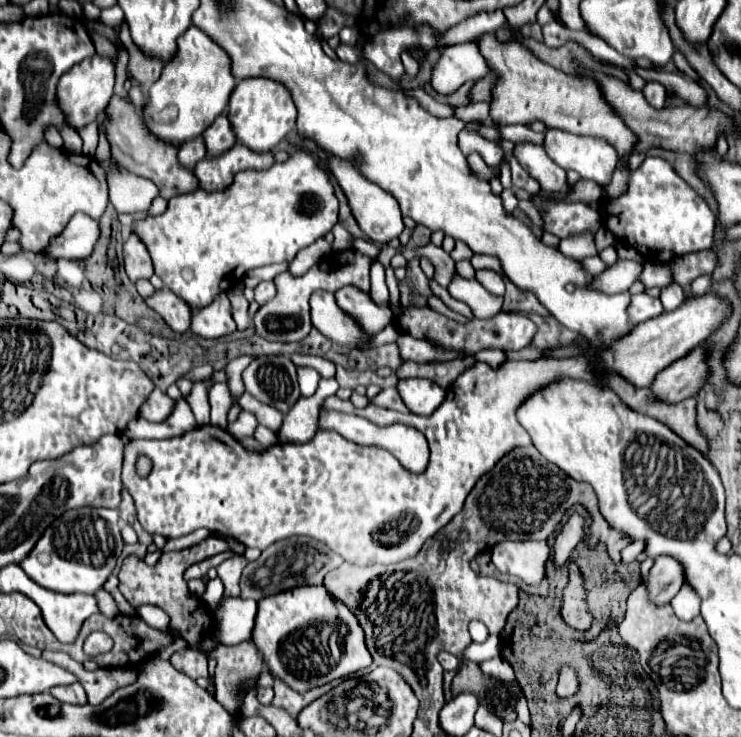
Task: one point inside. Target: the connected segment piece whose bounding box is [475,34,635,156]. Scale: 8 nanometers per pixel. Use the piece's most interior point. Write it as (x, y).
(526, 89)

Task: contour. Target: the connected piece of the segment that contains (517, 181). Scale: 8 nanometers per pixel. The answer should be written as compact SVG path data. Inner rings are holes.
M511 158L509 164L511 164L511 172L513 172L513 186L515 186L515 188L523 188L523 190L527 190L527 192L537 192L539 184L535 182L535 178L531 178L531 176L523 170L521 164L517 164L517 158Z

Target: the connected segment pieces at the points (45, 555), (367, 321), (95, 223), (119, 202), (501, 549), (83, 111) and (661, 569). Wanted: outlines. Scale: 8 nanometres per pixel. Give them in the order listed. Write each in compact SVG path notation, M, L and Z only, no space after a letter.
M87 506L67 510L51 526L47 526L35 548L19 562L19 566L35 584L47 590L61 594L95 594L113 572L121 548L123 540L119 532L119 510Z
M351 286L335 292L337 306L347 312L365 334L381 332L393 318L387 306L377 306L367 294L359 294L359 290L351 290Z
M77 212L67 228L51 240L47 254L51 258L69 258L69 260L83 260L91 256L95 242L99 240L101 228L99 220L93 220L91 216Z
M111 160L111 168L107 170L107 186L109 186L109 202L117 212L145 212L151 202L159 196L157 186L125 170L119 162Z
M503 540L493 546L493 564L503 574L513 574L525 584L537 584L545 578L545 564L551 556L547 541Z
M99 54L79 62L67 74L63 74L63 78L59 80L59 106L67 114L69 124L81 128L87 122L93 122L97 116L101 116L113 96L113 84L115 84L115 66L109 58Z
M657 556L649 572L649 594L653 602L669 602L685 582L685 568L673 556Z

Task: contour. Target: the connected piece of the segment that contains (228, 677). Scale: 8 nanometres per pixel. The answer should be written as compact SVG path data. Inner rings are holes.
M241 642L233 646L219 644L207 656L215 656L215 698L233 714L241 706L241 678L255 678L261 672L261 656L251 642Z

